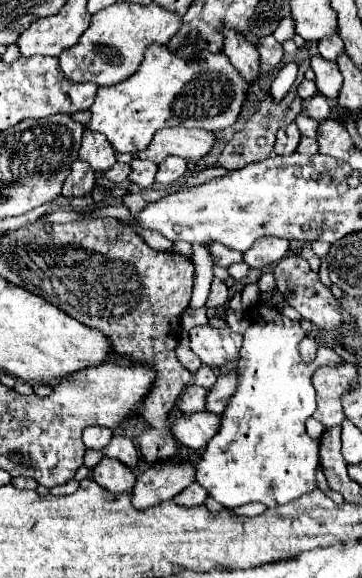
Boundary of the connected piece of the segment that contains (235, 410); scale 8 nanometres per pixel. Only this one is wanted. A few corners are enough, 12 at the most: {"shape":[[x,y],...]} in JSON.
{"shape":[[251,305],[239,385],[197,461],[223,507],[275,507],[317,485],[311,375],[337,365]]}

